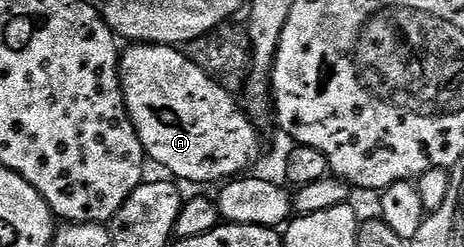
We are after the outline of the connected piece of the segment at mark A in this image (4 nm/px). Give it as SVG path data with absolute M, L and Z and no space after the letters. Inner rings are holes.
M135 42L126 45L119 54L121 91L125 107L150 163L158 162L170 170L174 179L185 182L217 182L236 179L257 158L261 142L257 139L254 119L236 102L230 91L224 90L210 74L205 74L197 63L176 46L158 46L152 42Z

